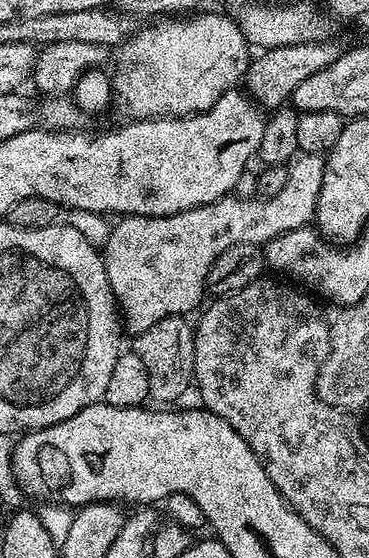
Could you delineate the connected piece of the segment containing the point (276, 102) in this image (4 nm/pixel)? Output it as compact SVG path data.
M316 38L310 43L281 45L280 48L260 50L257 54L259 56L256 59L254 56L248 62L247 71L241 80L251 102L267 113L284 106L290 100L293 89L297 89L297 85L301 85L305 77L313 77L313 73L325 69L325 65L333 65L333 61L337 61L341 47L329 38Z

